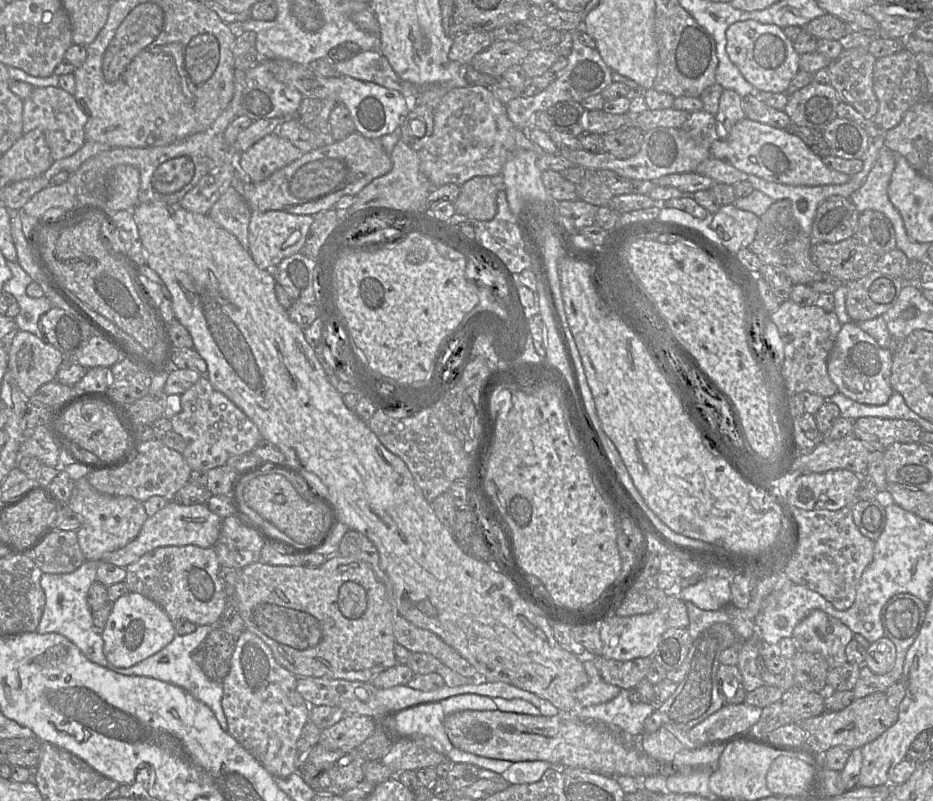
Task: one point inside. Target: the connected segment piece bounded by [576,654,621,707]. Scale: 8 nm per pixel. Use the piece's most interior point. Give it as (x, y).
(596, 691)

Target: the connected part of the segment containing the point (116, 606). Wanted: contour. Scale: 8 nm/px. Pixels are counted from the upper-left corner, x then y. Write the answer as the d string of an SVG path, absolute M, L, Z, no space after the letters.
M128 592L112 603L112 611L102 632L104 654L109 663L129 668L166 647L175 637L173 621L154 601L135 592Z

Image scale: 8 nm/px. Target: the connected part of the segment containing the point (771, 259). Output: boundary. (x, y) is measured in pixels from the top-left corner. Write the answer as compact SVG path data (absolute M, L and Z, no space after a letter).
M787 199L774 201L768 210L759 218L756 236L749 249L759 258L762 264L769 264L781 271L792 284L809 284L821 277L821 271L810 258L812 240L810 235L800 228L791 211L791 202Z

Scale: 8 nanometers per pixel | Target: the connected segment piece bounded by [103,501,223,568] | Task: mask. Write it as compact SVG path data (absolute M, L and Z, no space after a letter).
M168 501L163 509L148 517L134 540L125 547L107 554L103 560L126 568L138 561L144 554L158 547L194 545L210 548L214 546L219 537L222 521L223 519L210 511L206 504L186 506Z

